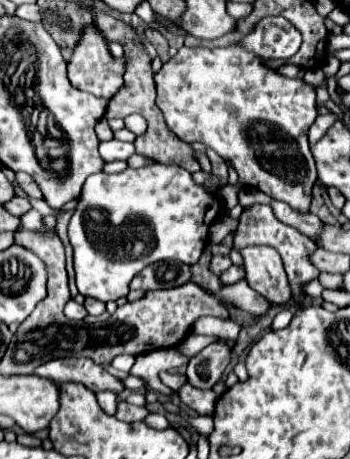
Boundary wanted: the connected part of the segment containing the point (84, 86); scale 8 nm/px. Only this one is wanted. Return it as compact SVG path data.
M88 26L86 32L82 34L80 44L72 52L72 60L68 62L68 78L70 78L72 86L76 86L78 90L84 90L84 92L90 92L98 98L110 100L122 88L124 66L126 66L126 60L124 58L112 58L108 52L108 44L102 38L102 34L94 26Z

